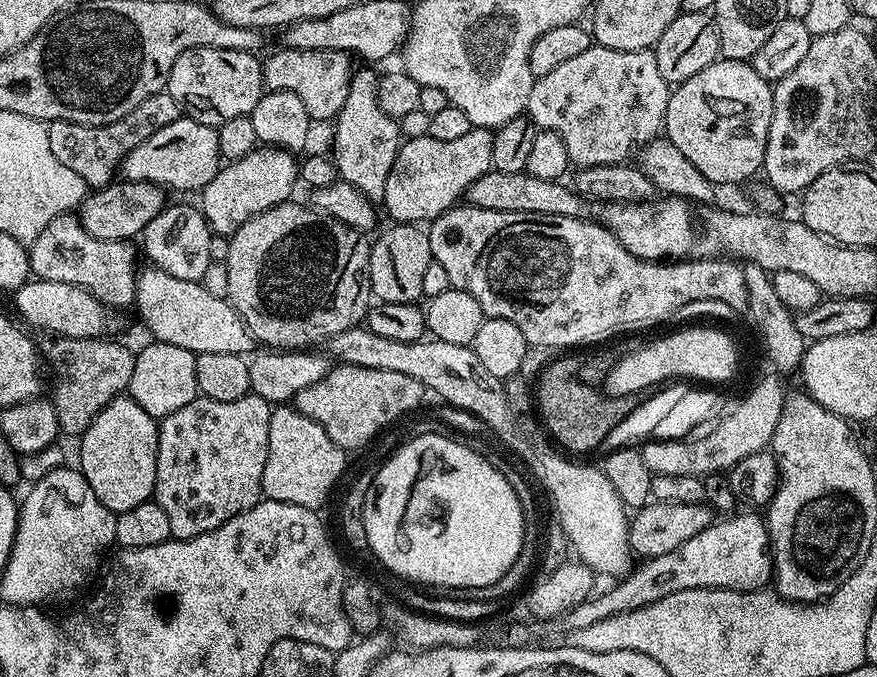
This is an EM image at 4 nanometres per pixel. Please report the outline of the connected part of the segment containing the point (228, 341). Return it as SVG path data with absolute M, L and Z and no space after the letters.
M155 266L141 271L136 278L135 311L140 311L144 324L153 332L161 344L182 346L197 354L238 354L251 353L254 341L244 320L225 298L214 298L203 283L194 280L174 278L166 270Z

